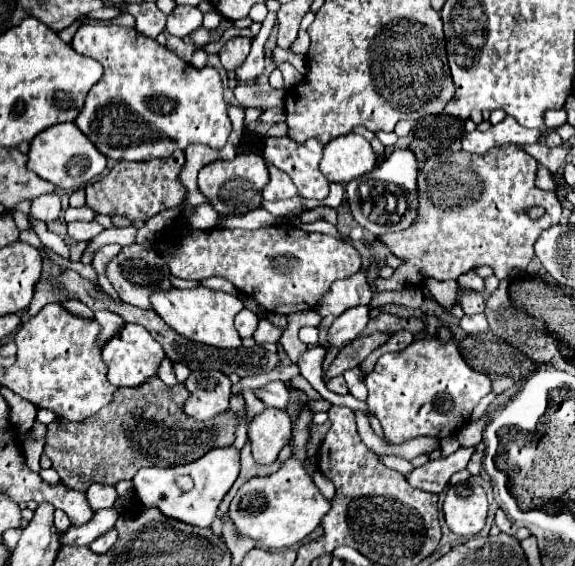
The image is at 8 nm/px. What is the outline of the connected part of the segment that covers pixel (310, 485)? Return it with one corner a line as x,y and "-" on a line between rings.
303,405
293,431
295,457
287,459
285,465
269,477
249,479
229,505
229,517
235,523
239,535
253,539
267,549
285,549
301,543
309,533
313,533
315,527
319,527
327,509
331,509
331,503
319,493
313,479
303,469
303,461
307,457
305,445
309,439
311,417
313,413

